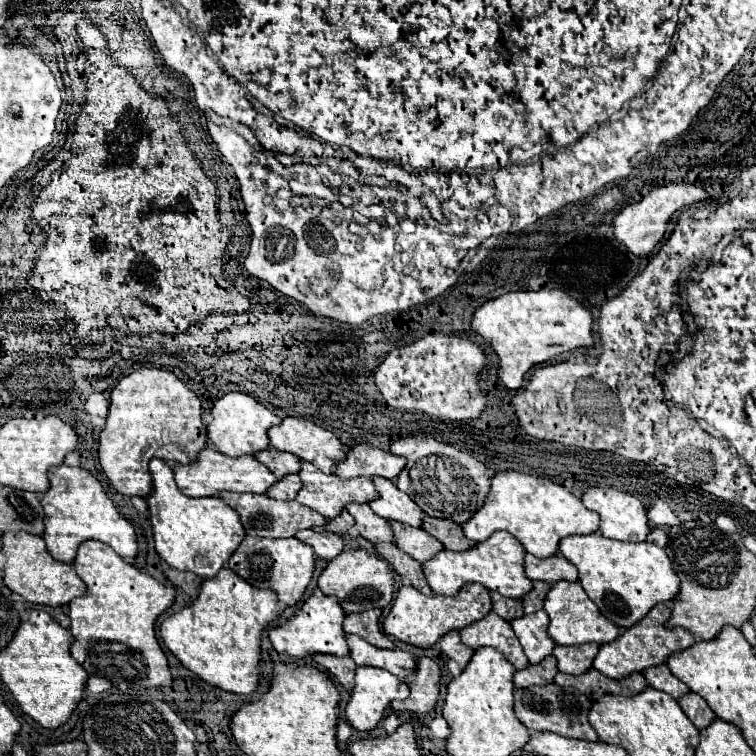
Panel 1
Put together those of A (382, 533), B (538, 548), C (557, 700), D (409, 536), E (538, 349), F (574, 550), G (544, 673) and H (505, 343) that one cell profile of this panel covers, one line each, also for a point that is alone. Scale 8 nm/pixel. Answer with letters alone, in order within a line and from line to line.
A
B
C
D
E H
F
G

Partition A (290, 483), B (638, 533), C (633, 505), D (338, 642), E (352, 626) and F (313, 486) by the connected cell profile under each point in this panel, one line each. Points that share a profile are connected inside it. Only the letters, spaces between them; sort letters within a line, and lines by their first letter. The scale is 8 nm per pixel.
A
B C
D
E
F

